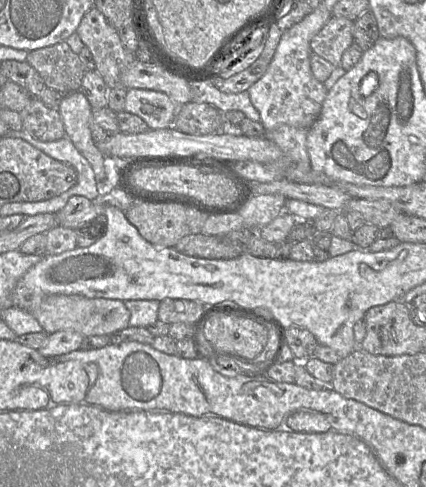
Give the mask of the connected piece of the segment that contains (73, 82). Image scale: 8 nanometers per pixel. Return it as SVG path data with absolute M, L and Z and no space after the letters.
M66 41L29 51L26 61L38 71L47 87L63 95L80 90L87 71L79 54Z

